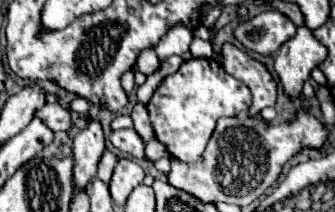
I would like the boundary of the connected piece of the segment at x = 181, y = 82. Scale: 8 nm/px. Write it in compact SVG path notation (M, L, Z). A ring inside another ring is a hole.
M190 59L190 61L182 63L182 67L178 69L176 75L166 77L162 81L162 85L156 89L154 97L150 99L150 103L146 107L150 111L150 121L152 121L156 139L168 149L170 157L190 163L190 161L198 161L202 157L206 143L216 127L216 121L220 117L234 117L240 111L248 111L250 101L252 101L250 89L244 83L236 81L232 75L228 75L216 59Z

